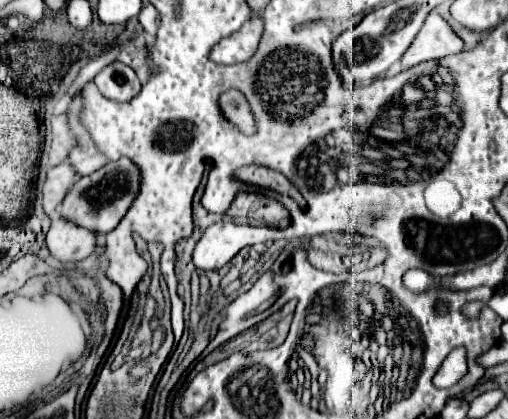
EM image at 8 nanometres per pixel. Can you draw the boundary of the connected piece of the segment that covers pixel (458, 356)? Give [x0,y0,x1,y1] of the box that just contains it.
[434,347,468,389]

